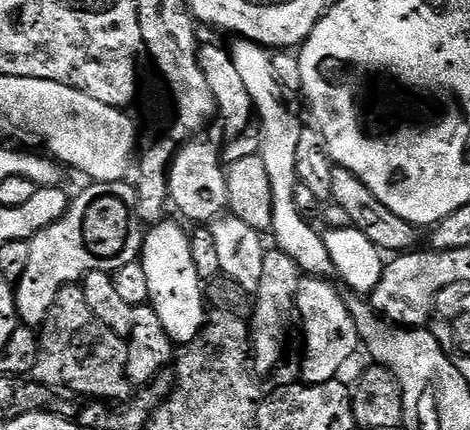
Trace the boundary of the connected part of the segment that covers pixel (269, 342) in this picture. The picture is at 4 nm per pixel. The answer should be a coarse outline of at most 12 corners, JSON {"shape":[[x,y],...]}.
{"shape":[[266,251],[253,293],[249,350],[267,374],[283,358],[283,317],[299,265]]}

